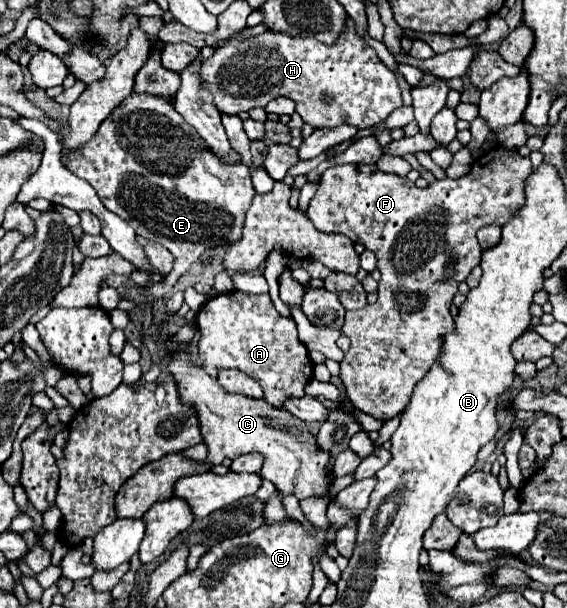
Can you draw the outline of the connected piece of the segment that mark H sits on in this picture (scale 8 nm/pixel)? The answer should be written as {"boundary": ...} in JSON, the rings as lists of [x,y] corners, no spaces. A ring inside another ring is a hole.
{"boundary":[[[351,17],[333,47],[317,43],[317,39],[297,39],[273,31],[263,35],[237,35],[219,47],[211,59],[201,63],[201,81],[213,91],[215,105],[221,113],[237,115],[265,107],[271,99],[287,97],[295,101],[295,111],[303,123],[315,129],[337,127],[339,123],[349,123],[359,129],[375,127],[403,105],[395,73],[359,37]],[[323,95],[329,95],[331,103],[323,103]]]}

